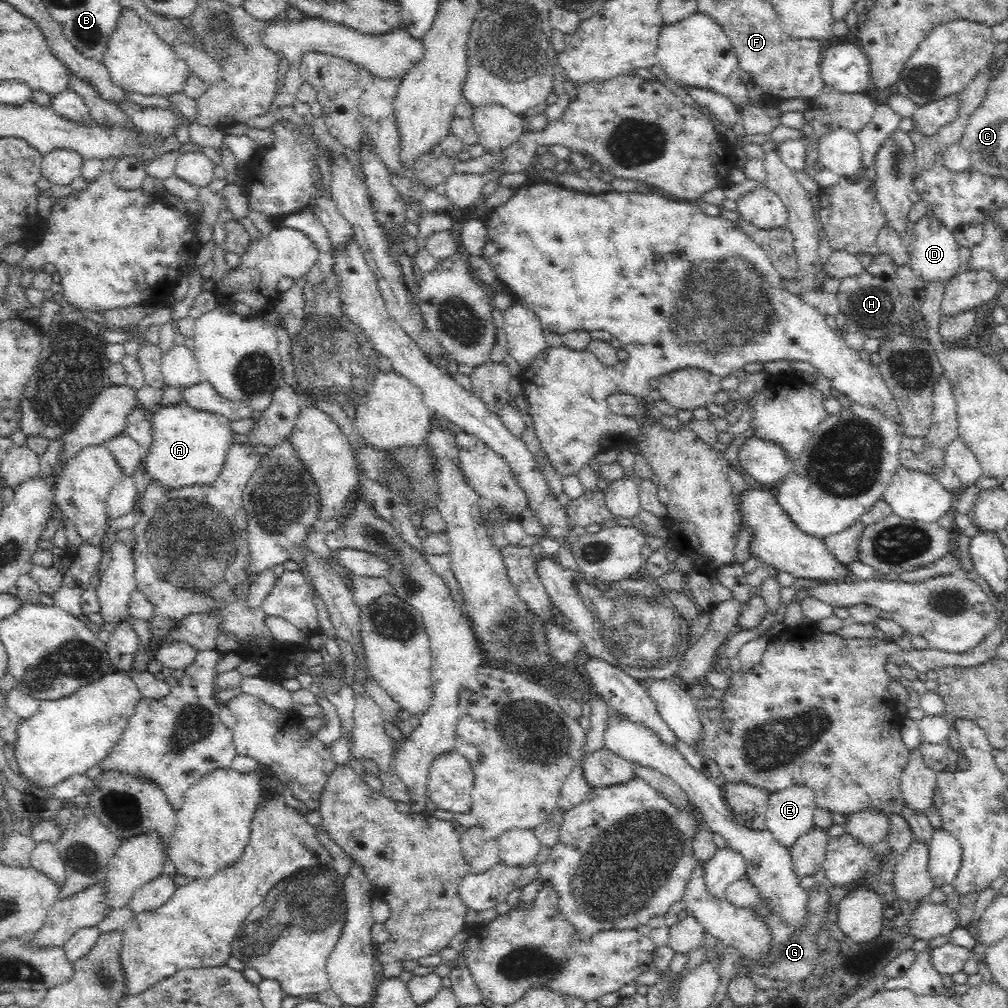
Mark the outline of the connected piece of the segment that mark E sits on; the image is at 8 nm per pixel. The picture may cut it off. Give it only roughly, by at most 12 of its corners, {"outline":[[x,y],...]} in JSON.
{"outline":[[792,785],[770,793],[766,826],[790,848],[814,828],[816,791]]}

